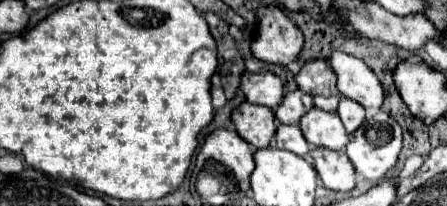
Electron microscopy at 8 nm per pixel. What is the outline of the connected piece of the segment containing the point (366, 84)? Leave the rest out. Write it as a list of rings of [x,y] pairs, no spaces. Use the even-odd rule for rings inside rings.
[[[334,51],[330,55],[330,67],[338,75],[340,93],[362,107],[380,109],[384,103],[384,87],[374,71],[360,59],[346,55],[342,51]]]

